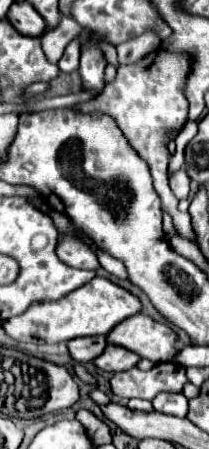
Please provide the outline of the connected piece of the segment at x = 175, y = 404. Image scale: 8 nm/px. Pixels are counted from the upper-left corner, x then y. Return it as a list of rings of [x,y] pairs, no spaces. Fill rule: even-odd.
[[[157,394],[153,398],[153,408],[163,414],[185,418],[187,416],[187,398],[183,394]]]

